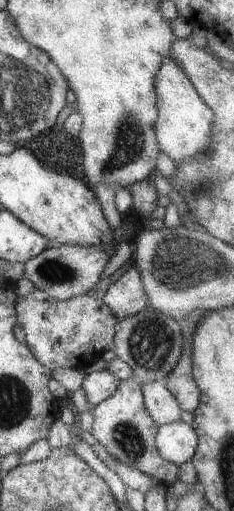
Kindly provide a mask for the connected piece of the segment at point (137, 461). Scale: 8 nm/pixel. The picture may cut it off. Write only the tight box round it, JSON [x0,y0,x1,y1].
[91,376,178,486]

